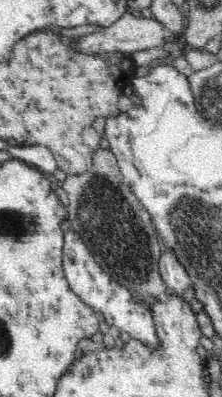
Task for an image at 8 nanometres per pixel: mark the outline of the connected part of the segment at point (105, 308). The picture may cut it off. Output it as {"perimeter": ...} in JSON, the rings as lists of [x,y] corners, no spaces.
{"perimeter":[[[74,230],[66,231],[64,251],[62,251],[62,267],[70,288],[82,298],[82,302],[95,312],[104,316],[104,322],[121,331],[129,333],[134,340],[142,342],[150,348],[158,348],[159,338],[154,330],[154,321],[151,309],[146,308],[146,303],[140,304],[135,301],[133,294],[126,287],[111,279],[92,257],[84,241]]]}

